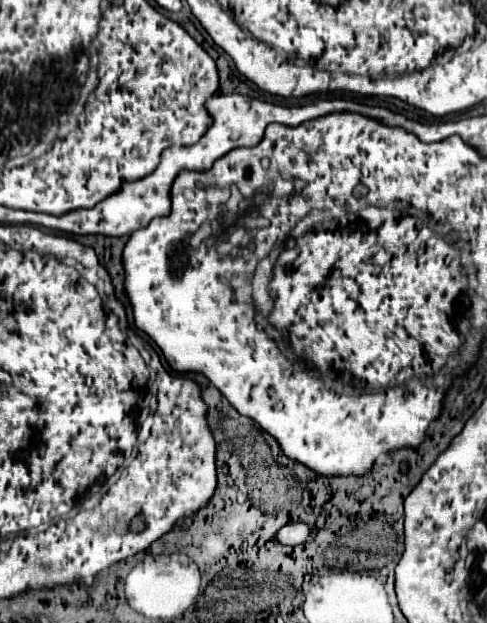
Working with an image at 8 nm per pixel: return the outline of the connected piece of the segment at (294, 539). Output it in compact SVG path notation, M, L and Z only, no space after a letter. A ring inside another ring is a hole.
M289 524L277 532L277 540L289 546L295 546L295 544L303 544L309 538L309 534L311 534L311 528L307 524Z

